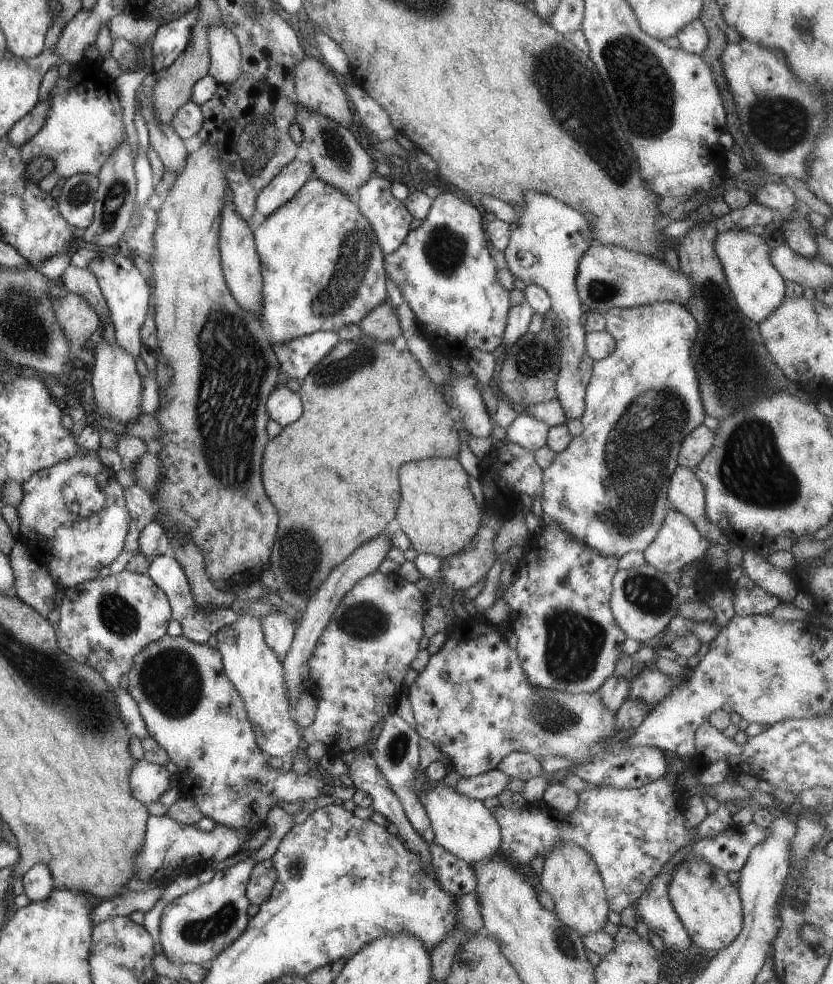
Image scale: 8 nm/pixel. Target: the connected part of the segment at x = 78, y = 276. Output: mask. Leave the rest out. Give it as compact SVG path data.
M68 265L60 275L60 282L66 292L81 296L97 312L100 324L99 332L101 332L104 319L109 319L110 317L109 308L103 295L100 293L97 278L87 269L75 268L75 266Z

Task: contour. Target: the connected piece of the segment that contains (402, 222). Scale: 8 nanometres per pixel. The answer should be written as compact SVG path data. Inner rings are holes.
M373 174L365 184L361 184L355 190L354 197L357 208L365 216L365 220L369 222L383 255L393 252L403 242L409 232L409 222L412 219L402 201L395 199L389 192L390 184L385 177Z

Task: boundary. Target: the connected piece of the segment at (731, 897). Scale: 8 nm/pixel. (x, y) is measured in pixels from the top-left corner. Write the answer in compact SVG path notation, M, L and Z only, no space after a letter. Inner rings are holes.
M685 860L669 878L667 890L675 914L688 932L693 945L704 952L717 952L739 934L742 928L742 904L737 890L723 870L707 864L707 860Z

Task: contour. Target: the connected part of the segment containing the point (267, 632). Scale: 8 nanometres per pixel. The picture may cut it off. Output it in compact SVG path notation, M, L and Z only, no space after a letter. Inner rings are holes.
M278 609L271 614L261 616L259 624L261 624L265 644L281 662L291 646L296 631L295 623L283 610Z

